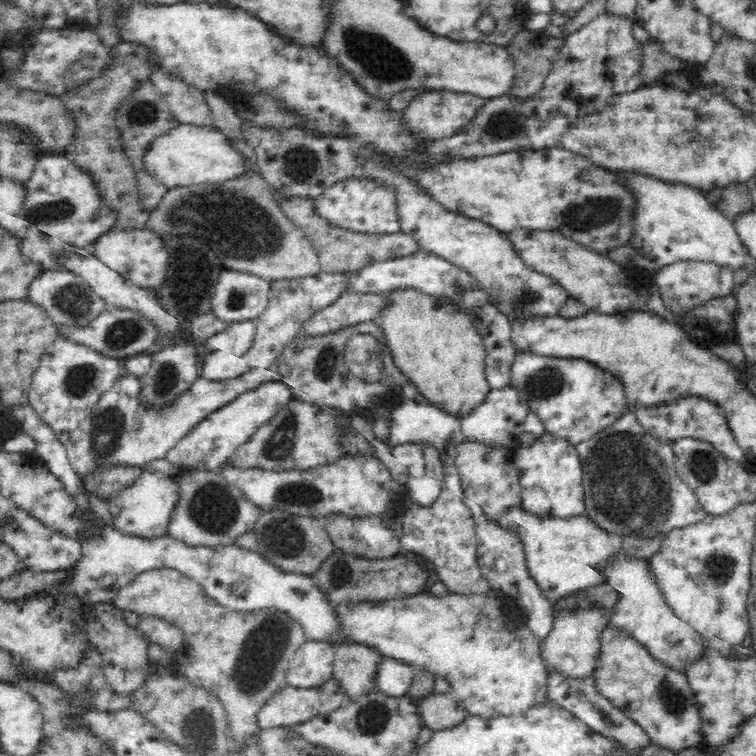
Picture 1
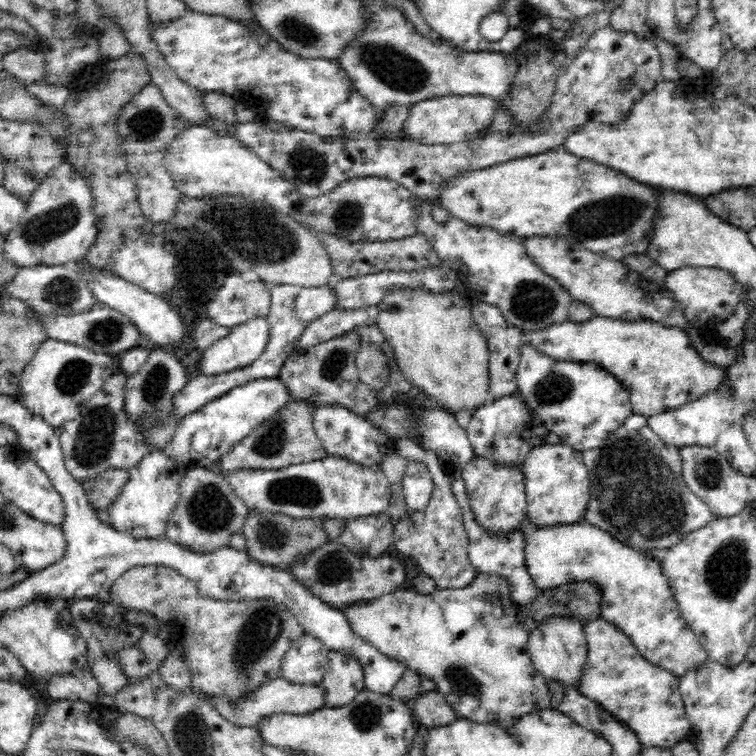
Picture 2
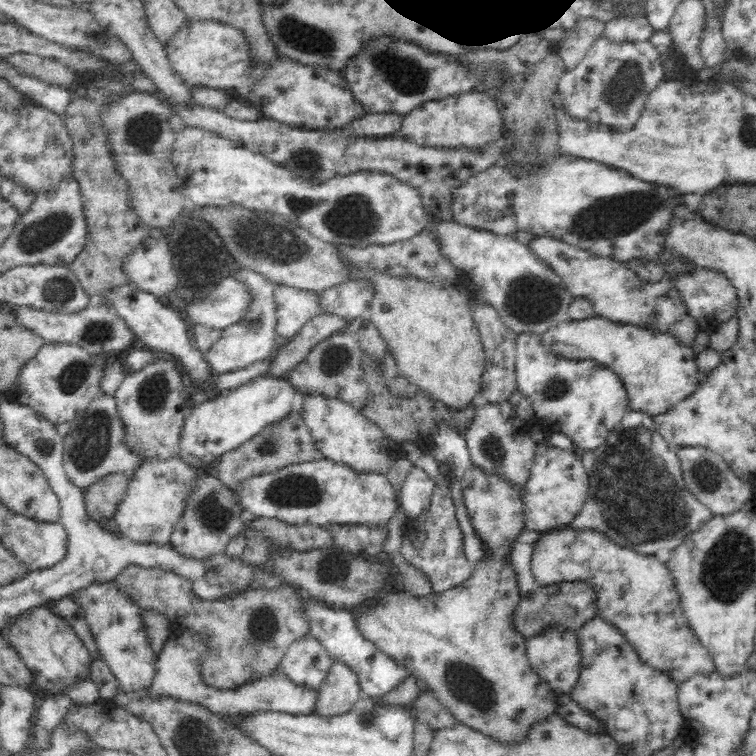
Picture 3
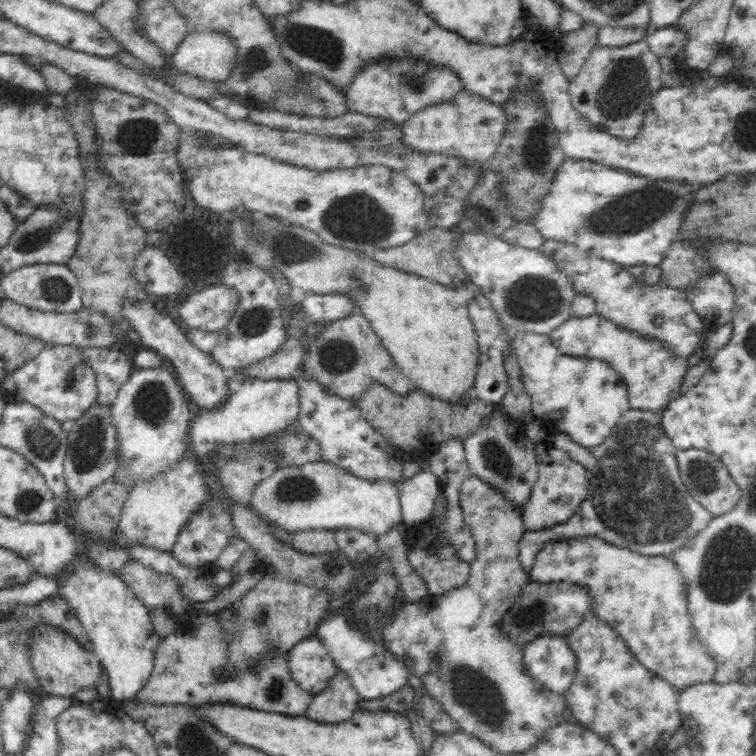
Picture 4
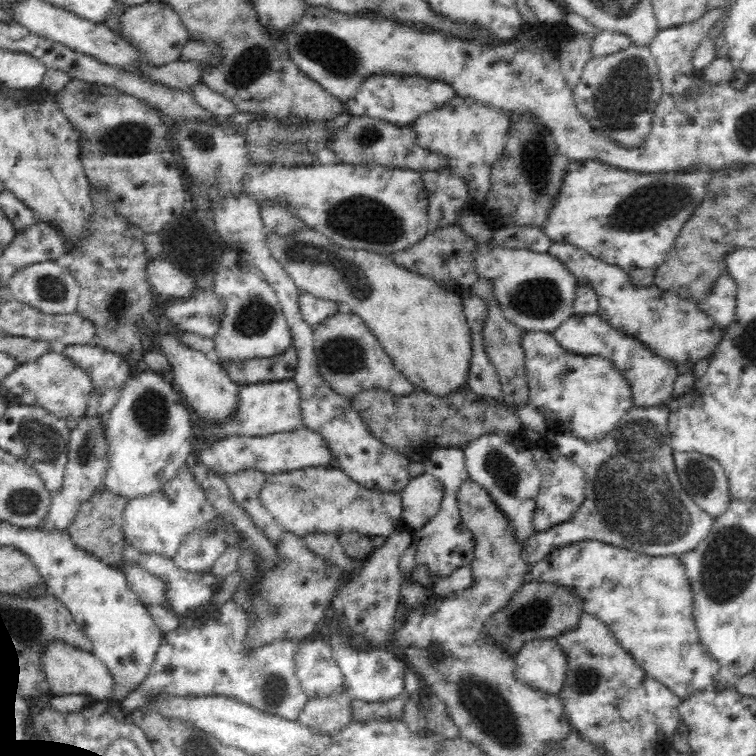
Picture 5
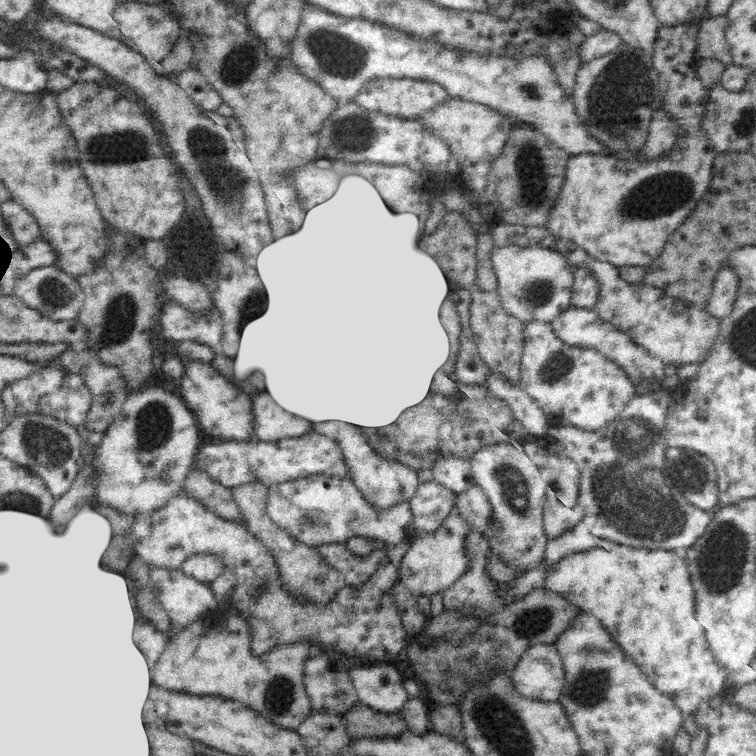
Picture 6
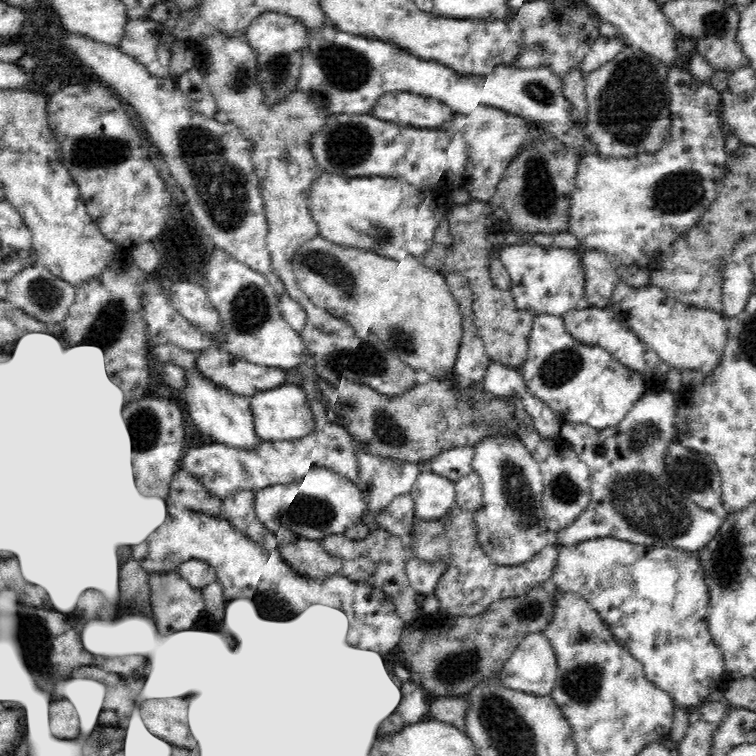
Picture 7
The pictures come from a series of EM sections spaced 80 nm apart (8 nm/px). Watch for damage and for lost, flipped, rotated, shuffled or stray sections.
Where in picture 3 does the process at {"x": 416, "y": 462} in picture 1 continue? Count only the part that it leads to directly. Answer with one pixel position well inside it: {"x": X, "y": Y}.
{"x": 416, "y": 495}

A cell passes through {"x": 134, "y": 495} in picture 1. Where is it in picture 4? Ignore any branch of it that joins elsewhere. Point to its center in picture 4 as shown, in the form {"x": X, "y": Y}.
{"x": 155, "y": 512}

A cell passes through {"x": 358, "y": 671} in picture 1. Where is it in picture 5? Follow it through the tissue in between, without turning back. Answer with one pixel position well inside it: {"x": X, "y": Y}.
{"x": 328, "y": 716}

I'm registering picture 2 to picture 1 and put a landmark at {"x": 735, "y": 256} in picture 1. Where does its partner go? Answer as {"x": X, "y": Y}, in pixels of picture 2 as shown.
{"x": 743, "y": 261}

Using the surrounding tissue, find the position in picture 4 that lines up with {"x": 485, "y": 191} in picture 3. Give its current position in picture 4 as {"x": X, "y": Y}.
{"x": 485, "y": 191}

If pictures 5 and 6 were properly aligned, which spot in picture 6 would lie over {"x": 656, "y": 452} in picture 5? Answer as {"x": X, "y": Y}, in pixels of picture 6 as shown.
{"x": 651, "y": 447}

